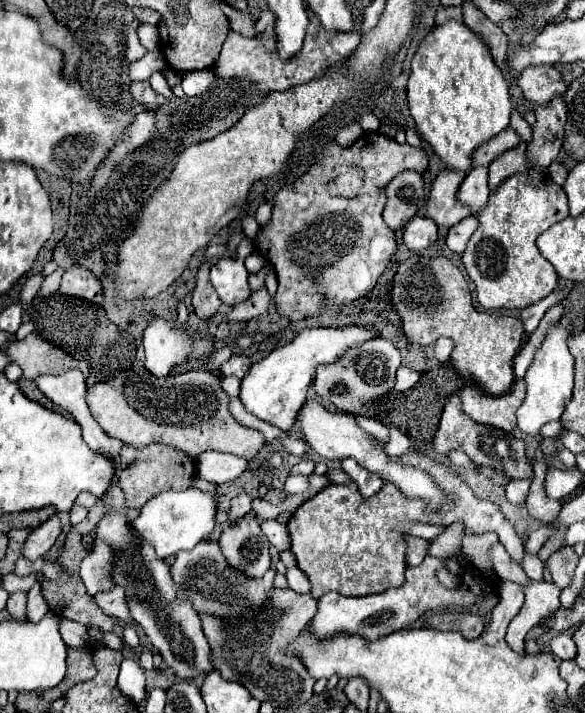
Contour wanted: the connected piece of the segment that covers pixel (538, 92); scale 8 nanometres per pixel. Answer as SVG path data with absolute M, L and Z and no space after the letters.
M529 65L521 71L517 83L525 99L535 105L545 105L555 95L563 95L567 89L561 73L553 65Z

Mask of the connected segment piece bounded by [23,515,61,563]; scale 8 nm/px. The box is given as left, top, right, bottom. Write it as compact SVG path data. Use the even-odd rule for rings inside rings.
M55 515L27 535L23 545L23 557L31 563L45 557L45 553L55 545L59 533L61 533L61 523L59 517Z

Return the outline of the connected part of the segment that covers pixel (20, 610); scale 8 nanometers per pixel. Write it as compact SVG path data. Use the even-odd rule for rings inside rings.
M25 591L11 593L11 597L7 601L7 609L11 611L13 619L17 619L17 621L25 619L25 605L27 605L27 593Z

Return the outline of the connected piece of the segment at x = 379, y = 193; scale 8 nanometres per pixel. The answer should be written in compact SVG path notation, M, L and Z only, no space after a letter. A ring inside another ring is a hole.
M363 131L351 147L329 141L307 173L277 191L271 221L259 227L259 241L255 241L255 245L257 253L267 255L275 269L279 281L275 303L283 317L301 321L319 315L325 305L345 305L375 287L379 275L397 251L395 233L381 217L387 181L403 169L425 173L427 165L429 159L423 149L415 149L407 143L401 145L379 131ZM353 161L365 169L363 195L355 199L329 195L327 183L337 177L343 163L349 165Z

